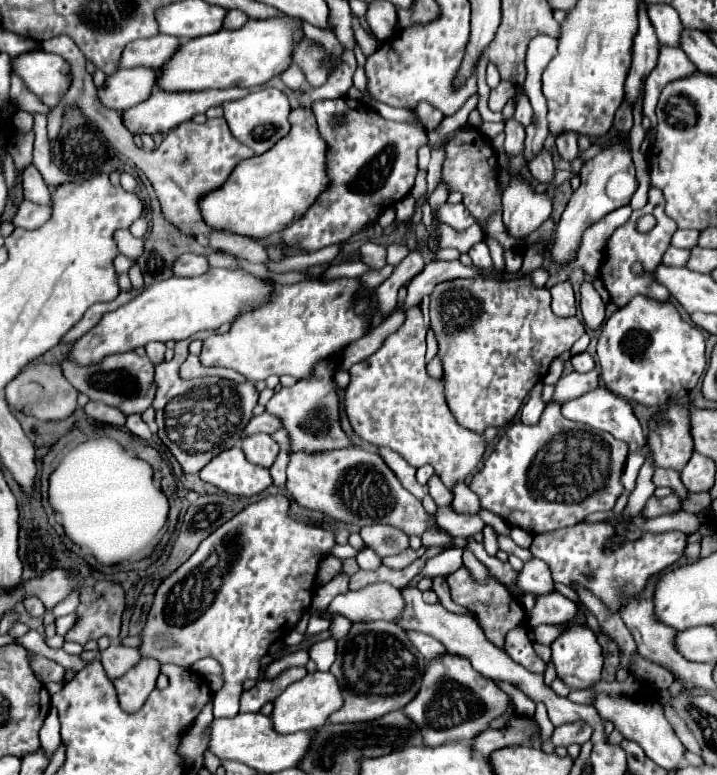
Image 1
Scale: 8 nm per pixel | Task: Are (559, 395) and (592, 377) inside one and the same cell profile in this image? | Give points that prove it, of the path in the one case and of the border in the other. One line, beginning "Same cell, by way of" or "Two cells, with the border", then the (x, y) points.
Same cell, by way of (581, 382)

